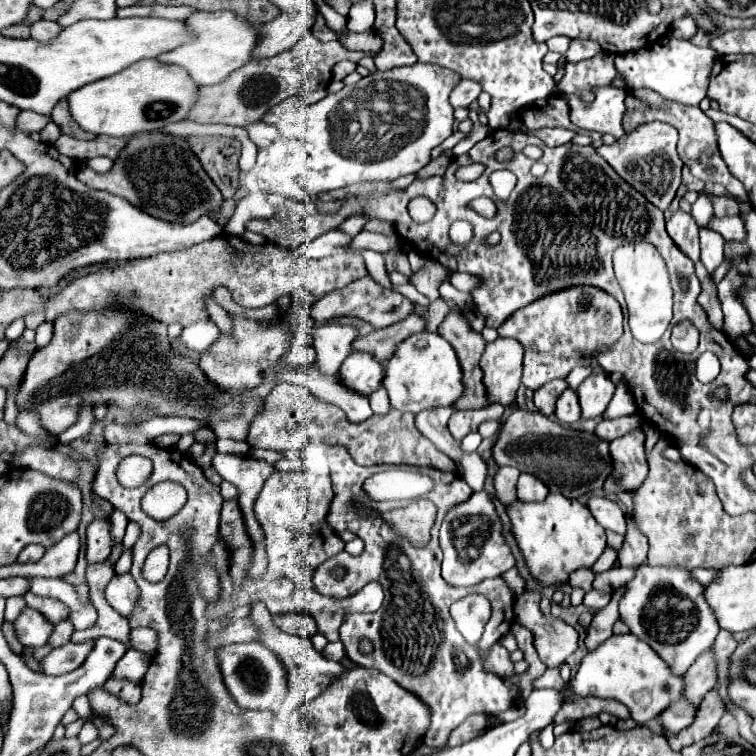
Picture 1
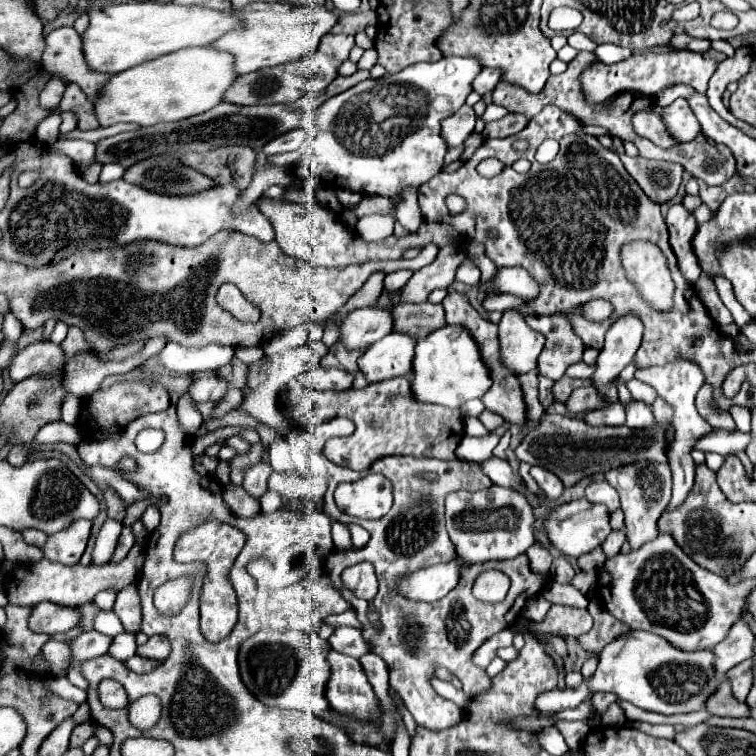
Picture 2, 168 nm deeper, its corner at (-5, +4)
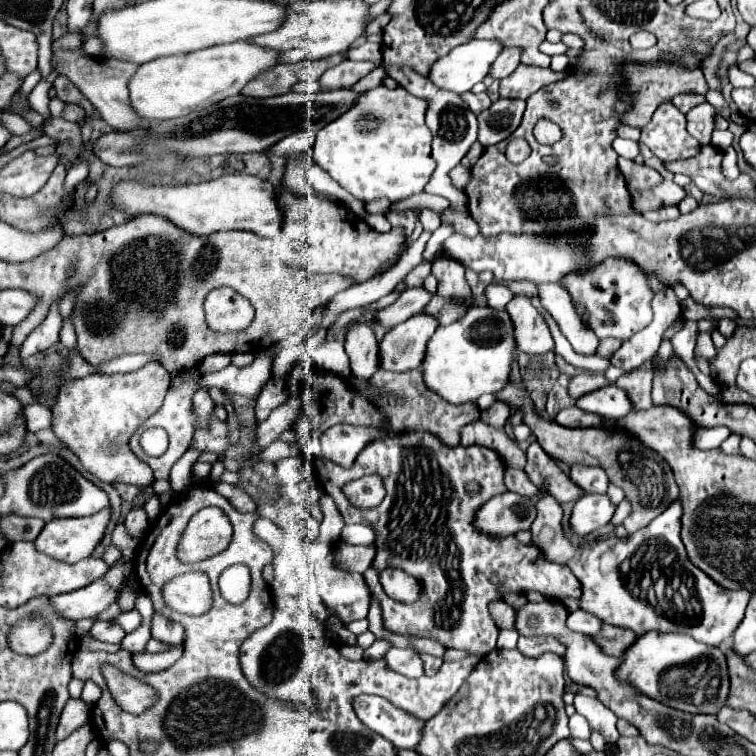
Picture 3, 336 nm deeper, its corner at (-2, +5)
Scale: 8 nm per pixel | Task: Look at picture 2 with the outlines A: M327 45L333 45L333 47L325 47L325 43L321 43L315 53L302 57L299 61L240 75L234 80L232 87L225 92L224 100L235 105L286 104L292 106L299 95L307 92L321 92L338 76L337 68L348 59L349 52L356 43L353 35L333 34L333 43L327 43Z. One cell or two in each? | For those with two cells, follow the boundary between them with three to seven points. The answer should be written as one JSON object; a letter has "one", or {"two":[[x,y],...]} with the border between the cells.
{"A":"one"}

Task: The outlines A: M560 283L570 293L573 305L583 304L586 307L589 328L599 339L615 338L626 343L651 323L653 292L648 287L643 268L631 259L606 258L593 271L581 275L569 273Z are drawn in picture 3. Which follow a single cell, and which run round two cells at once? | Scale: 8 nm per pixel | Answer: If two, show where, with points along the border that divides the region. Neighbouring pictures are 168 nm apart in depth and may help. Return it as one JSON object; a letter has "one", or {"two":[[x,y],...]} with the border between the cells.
{"A":"one"}

